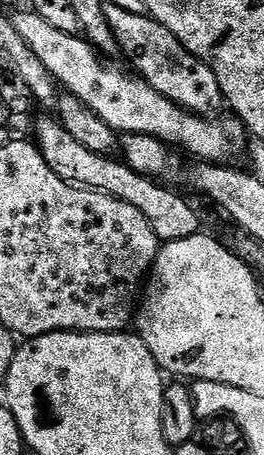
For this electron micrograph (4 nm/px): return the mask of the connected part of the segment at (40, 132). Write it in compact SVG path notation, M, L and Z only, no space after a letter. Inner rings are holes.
M43 114L36 122L33 140L45 162L49 162L49 170L53 170L53 174L79 188L92 188L94 192L104 192L116 196L121 202L129 202L129 206L137 206L137 210L141 210L141 214L145 214L145 218L149 218L155 227L160 241L200 235L199 216L185 197L175 193L178 191L137 174L122 159L93 154L93 150L81 146L81 142L77 142L77 138L73 138L73 134L69 134L69 130L65 130L65 126L54 115Z

